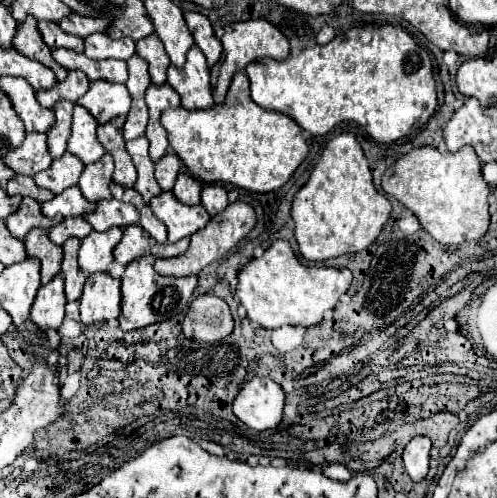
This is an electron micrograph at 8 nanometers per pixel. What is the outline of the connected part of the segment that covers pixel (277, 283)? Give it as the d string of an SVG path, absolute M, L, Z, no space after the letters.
M277 239L259 259L251 259L237 273L237 299L247 309L247 317L255 325L317 325L325 311L333 309L339 297L349 289L353 275L347 267L317 267L303 265L291 245L283 239Z

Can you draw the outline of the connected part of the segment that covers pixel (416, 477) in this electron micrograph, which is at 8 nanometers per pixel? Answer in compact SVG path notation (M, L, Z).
M413 437L403 449L405 471L413 481L421 481L429 469L429 449L431 441L427 437Z

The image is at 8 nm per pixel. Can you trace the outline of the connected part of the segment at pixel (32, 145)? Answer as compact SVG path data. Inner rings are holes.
M37 131L27 133L21 147L17 147L15 151L9 151L9 155L5 155L5 163L15 173L29 175L29 177L33 177L39 171L49 169L51 155L45 149L45 133L37 133Z

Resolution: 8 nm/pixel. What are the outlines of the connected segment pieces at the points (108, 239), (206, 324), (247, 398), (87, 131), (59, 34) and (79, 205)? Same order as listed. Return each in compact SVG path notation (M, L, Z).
M111 227L109 231L97 233L91 231L79 247L79 267L85 275L93 271L107 271L107 265L113 261L113 249L119 243L123 231L119 227Z
M205 293L191 301L181 327L185 337L193 341L211 343L231 335L233 317L223 299L213 293Z
M253 377L233 399L233 413L247 427L265 431L281 423L283 405L285 393L275 381L267 377Z
M75 105L71 135L67 139L67 151L77 155L85 165L95 163L105 153L101 143L97 143L95 131L97 131L97 121L93 119L93 115L89 115L89 111L85 111L83 107Z
M37 21L37 29L39 29L45 45L49 45L49 49L65 47L65 49L73 49L77 53L83 53L83 39L77 35L69 35L69 33L61 31L61 27L57 27L57 23Z
M67 187L63 193L55 195L51 201L45 201L41 205L41 213L45 217L55 217L55 215L63 215L63 217L75 217L75 215L85 215L89 211L93 211L95 203L89 203L79 187Z

